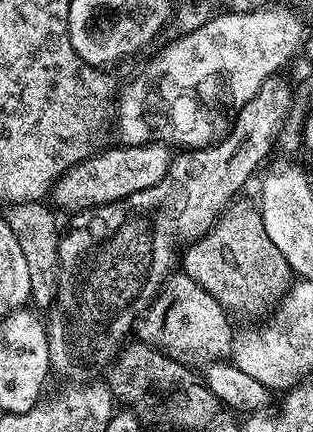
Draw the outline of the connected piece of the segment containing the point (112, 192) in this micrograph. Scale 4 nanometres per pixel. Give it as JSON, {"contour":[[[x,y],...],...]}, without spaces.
{"contour":[[[145,143],[138,145],[118,145],[116,149],[108,149],[102,155],[87,156],[81,162],[63,172],[53,182],[50,199],[62,209],[76,213],[100,204],[123,199],[142,189],[151,188],[163,180],[166,168],[166,151],[163,143]]]}

